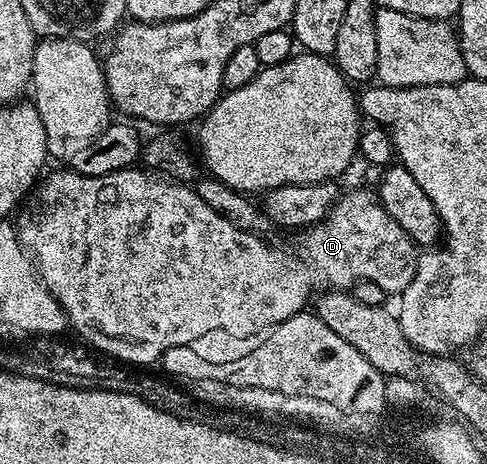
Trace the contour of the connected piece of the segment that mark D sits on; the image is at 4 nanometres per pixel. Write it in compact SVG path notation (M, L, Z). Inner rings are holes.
M137 166L126 167L123 171L108 173L100 177L92 177L86 174L77 174L75 171L63 169L49 173L35 186L31 192L28 204L30 211L21 213L16 219L16 230L18 239L23 248L29 252L36 264L39 278L45 284L65 312L69 326L75 327L81 338L85 340L91 348L113 357L126 365L150 365L157 364L161 360L162 354L173 347L189 348L190 343L197 339L202 339L205 335L210 335L213 331L223 331L226 335L235 335L242 339L245 335L258 335L275 327L277 323L288 321L288 317L299 315L301 311L307 310L306 302L313 300L316 293L325 293L331 289L350 289L358 282L371 282L380 285L387 293L401 293L408 289L412 277L416 273L418 264L419 248L414 240L400 229L392 217L382 208L378 201L378 196L373 190L370 191L350 191L339 194L338 199L330 209L330 214L318 223L297 232L298 240L290 243L287 247L273 247L270 243L265 243L261 234L236 229L232 221L220 217L216 209L211 209L209 205L204 205L204 201L198 196L197 190L193 186L171 181L155 172L139 169Z

